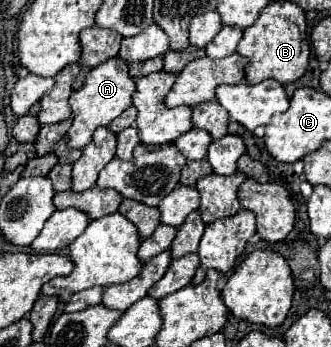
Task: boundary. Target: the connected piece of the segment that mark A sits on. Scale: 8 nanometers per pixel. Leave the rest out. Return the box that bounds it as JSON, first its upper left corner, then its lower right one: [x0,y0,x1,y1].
[68,57,134,149]

